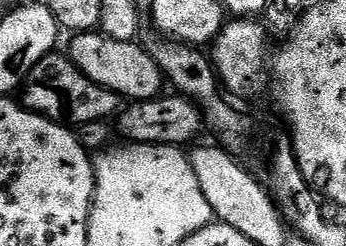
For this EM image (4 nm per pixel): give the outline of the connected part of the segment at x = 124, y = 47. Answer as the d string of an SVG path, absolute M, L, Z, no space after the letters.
M101 31L80 33L73 40L68 50L70 60L79 71L88 75L88 79L92 79L100 87L131 102L147 101L163 92L162 69L141 44L134 41L112 41Z

